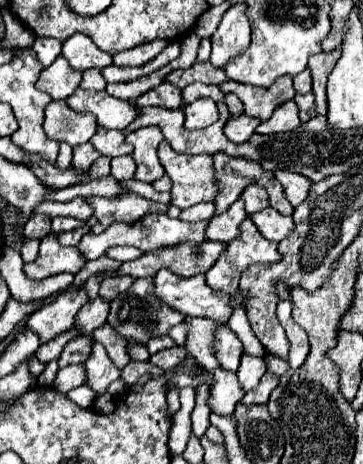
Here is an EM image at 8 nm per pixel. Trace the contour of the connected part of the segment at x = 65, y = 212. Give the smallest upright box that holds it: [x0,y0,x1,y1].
[33,199,93,220]

